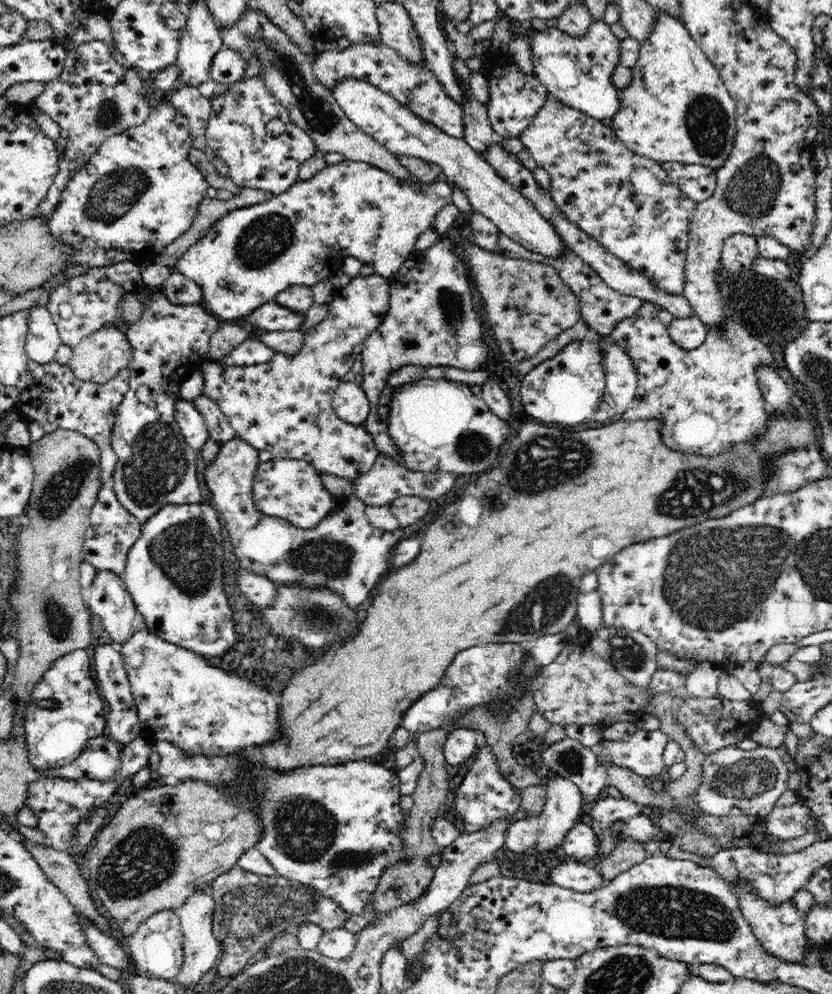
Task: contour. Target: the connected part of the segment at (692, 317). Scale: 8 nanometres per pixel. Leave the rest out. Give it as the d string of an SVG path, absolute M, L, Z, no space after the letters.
M694 312L681 315L680 318L672 318L672 322L668 322L665 326L665 332L672 344L678 349L694 350L696 346L700 346L704 342L705 322L698 318Z

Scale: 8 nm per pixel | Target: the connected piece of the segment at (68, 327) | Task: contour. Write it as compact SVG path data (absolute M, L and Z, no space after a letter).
M90 269L83 275L72 277L66 285L50 291L46 306L56 323L62 343L74 347L82 337L98 330L102 325L113 323L120 316L116 306L125 292L109 281L104 271Z

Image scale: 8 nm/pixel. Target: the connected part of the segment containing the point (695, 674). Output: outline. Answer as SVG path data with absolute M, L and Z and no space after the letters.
M701 661L685 675L685 689L694 696L714 696L717 693L720 676L724 673L716 662Z

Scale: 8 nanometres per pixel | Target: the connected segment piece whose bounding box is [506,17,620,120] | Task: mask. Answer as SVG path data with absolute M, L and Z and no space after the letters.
M509 17L508 36L511 41L524 41L528 45L531 67L536 81L548 91L550 98L564 103L566 106L579 110L588 116L596 119L612 118L618 107L617 88L612 86L610 81L614 68L619 65L618 44L619 41L610 30L610 27L603 20L594 20L586 28L584 34L570 35L558 27L546 27L544 30L533 29L529 22L520 22Z

